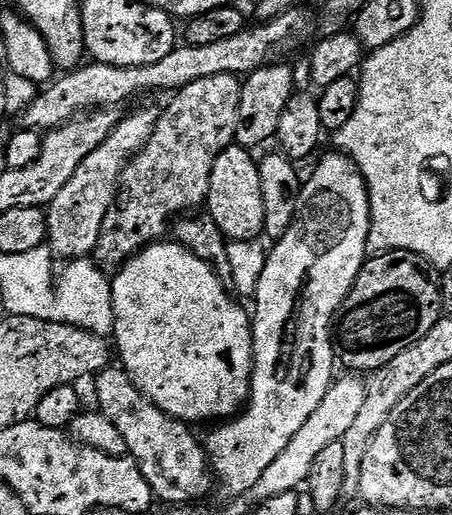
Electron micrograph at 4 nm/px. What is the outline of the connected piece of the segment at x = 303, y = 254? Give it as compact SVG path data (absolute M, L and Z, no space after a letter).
M332 150L329 156L324 156L316 164L316 169L303 181L300 189L300 208L296 212L294 222L290 226L290 230L286 230L286 234L282 234L275 241L276 244L270 248L268 252L268 261L262 270L262 278L258 278L258 290L254 297L256 303L256 316L251 317L252 321L252 359L254 367L252 370L252 392L248 395L248 403L244 405L242 411L231 417L227 422L221 423L212 433L209 434L208 440L206 436L206 451L210 457L210 463L215 479L229 492L229 497L235 498L242 496L246 492L251 492L252 488L258 482L258 478L262 478L262 474L266 474L266 469L269 468L270 462L274 462L274 458L278 458L278 454L282 454L282 450L286 450L286 446L290 446L290 438L294 438L294 434L298 434L298 430L302 430L302 425L306 423L306 418L310 418L310 414L314 414L314 410L318 410L322 398L326 398L328 389L334 383L334 375L332 376L332 367L337 367L338 361L334 351L334 321L337 319L338 313L344 306L344 300L350 294L350 290L354 286L354 282L358 278L358 274L362 270L364 261L369 255L368 251L368 235L370 234L370 226L372 225L372 211L370 210L370 202L368 201L368 184L364 181L364 175L360 173L360 168L353 162L351 156L345 156L339 150Z

